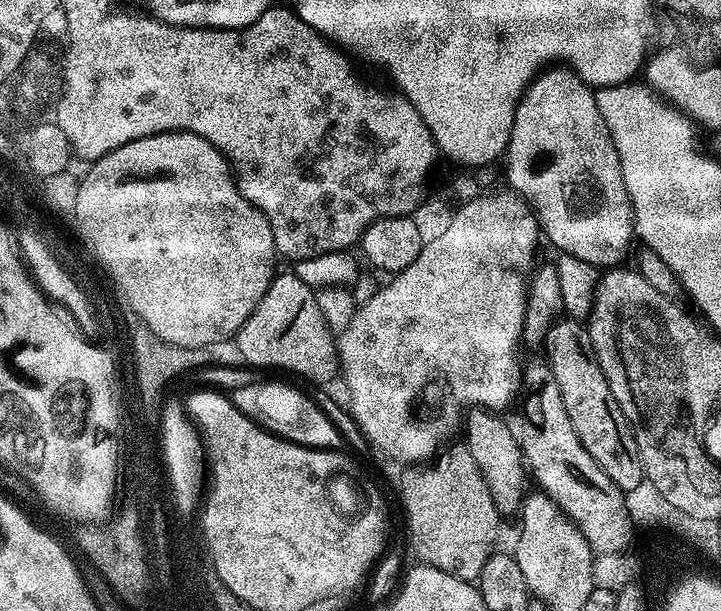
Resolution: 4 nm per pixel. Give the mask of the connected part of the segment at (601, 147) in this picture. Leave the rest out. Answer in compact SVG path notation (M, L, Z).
M552 66L529 84L516 107L507 160L507 187L535 212L541 233L547 243L549 240L557 248L557 253L582 258L582 262L590 262L601 270L611 270L627 261L624 259L636 236L636 219L622 178L618 150L614 150L612 135L602 122L602 114L598 114L595 91L583 84L575 72L564 66Z

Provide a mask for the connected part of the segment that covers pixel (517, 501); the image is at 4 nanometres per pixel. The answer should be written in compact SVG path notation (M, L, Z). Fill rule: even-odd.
M473 408L467 413L462 424L462 432L468 435L466 447L478 462L478 470L482 470L482 478L490 490L490 498L500 512L501 517L515 517L524 504L526 489L530 484L530 476L526 471L524 451L520 448L517 433L508 429L508 424L503 420L503 415L487 408Z

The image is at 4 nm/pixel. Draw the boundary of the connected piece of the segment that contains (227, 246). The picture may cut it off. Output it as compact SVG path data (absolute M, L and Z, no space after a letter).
M163 132L150 138L138 138L134 142L126 142L126 146L118 146L110 154L91 165L92 168L84 176L84 181L75 185L76 202L74 212L80 215L80 224L83 224L85 235L88 238L83 243L96 255L96 260L108 271L108 276L120 287L123 303L149 327L158 338L166 343L177 344L183 348L208 348L219 340L235 337L240 328L250 318L250 314L262 302L262 294L268 292L268 287L274 275L278 253L274 246L274 234L270 230L270 222L236 189L236 182L232 169L223 154L210 146L206 138L198 138L198 134L189 132Z

